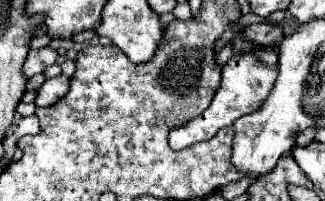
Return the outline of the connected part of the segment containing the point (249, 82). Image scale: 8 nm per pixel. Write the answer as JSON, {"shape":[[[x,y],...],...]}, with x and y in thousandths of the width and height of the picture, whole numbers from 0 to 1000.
{"shape":[[[846,224],[803,234],[803,264],[742,264],[742,284],[711,274],[711,294],[686,323],[680,433],[668,443],[649,522],[631,542],[631,562],[618,562],[594,602],[582,602],[569,632],[532,642],[520,662],[520,721],[532,741],[563,741],[563,731],[600,721],[612,701],[643,701],[674,642],[705,632],[735,582],[791,552],[809,522],[809,502],[822,493],[822,473],[834,463],[852,353],[858,353],[858,313],[852,313]]]}

